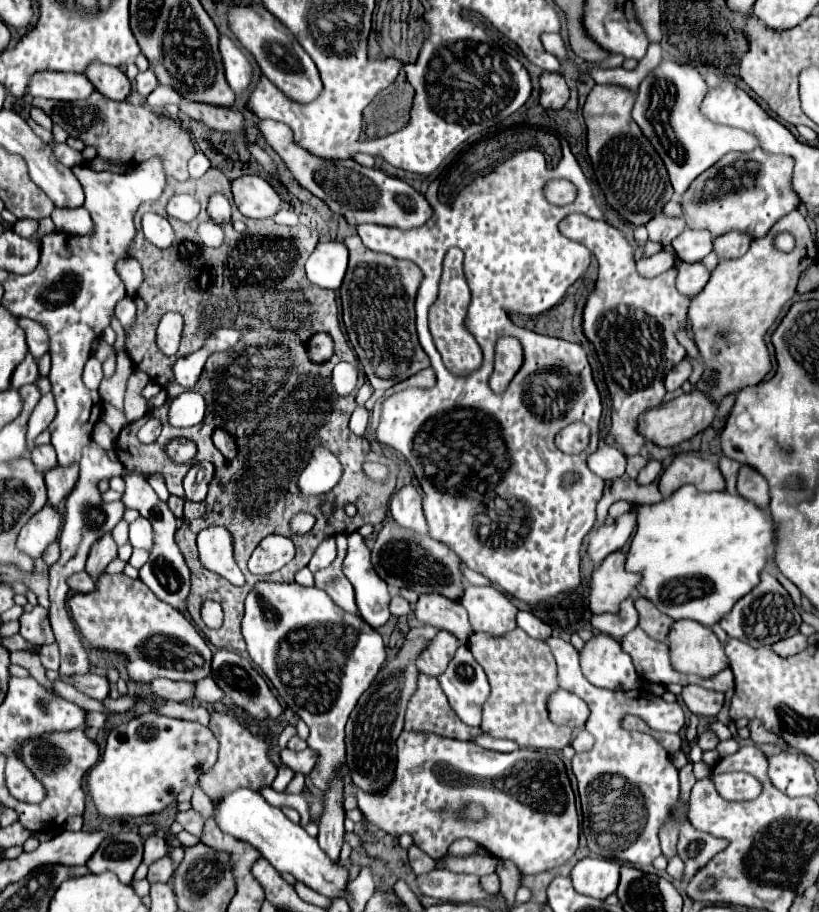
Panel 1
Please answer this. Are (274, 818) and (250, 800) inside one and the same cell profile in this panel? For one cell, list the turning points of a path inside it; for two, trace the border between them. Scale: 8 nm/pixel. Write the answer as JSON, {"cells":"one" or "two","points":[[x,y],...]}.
{"cells":"one","points":[[262,812]]}

